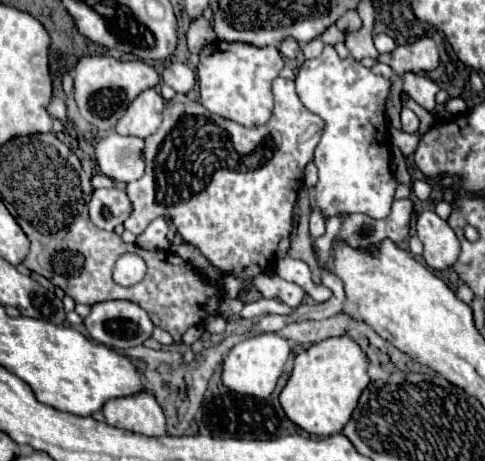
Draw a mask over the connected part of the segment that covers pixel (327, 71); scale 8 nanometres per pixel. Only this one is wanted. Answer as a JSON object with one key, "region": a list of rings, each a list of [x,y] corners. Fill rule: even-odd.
{"region":[[[326,45],[318,59],[308,59],[296,75],[296,93],[304,107],[324,121],[324,133],[314,151],[314,165],[318,167],[318,183],[314,185],[314,205],[322,211],[324,219],[342,213],[364,213],[372,219],[384,219],[390,213],[394,201],[396,179],[390,171],[388,149],[388,119],[384,115],[384,103],[390,89],[390,81],[374,75],[360,61],[348,57],[340,59],[334,47]]]}

